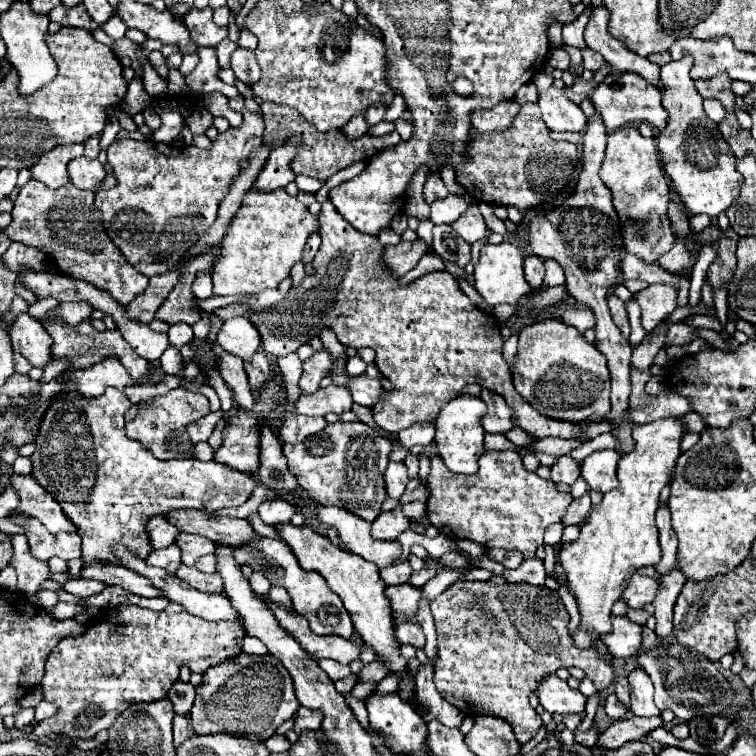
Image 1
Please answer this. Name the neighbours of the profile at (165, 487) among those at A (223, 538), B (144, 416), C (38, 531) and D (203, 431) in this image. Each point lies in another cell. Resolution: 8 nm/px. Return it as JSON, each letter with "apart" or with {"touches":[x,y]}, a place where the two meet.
{"A":{"touches":[187,509]},"B":{"touches":[150,450]},"C":{"touches":[81,545]},"D":"apart"}

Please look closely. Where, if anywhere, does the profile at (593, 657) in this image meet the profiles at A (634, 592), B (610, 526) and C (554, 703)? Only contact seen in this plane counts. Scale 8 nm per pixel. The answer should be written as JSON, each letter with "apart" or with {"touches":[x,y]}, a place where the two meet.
{"A":"apart","B":{"touches":[578,645]},"C":{"touches":[543,679]}}

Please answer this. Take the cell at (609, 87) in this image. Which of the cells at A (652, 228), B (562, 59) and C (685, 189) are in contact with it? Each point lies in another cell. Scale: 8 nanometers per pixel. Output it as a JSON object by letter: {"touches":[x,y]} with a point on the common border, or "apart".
{"A":{"touches":[622,126]},"B":"apart","C":{"touches":[666,112]}}

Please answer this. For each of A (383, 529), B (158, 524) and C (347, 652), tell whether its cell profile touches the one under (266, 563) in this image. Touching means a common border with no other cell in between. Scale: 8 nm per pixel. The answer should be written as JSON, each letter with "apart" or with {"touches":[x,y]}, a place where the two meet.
{"A":"apart","B":"apart","C":{"touches":[316,632]}}

